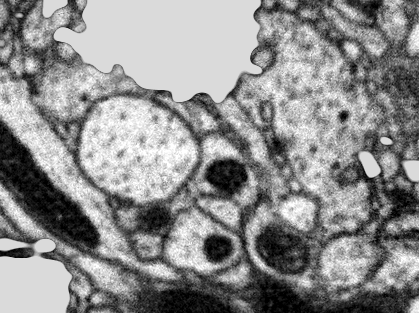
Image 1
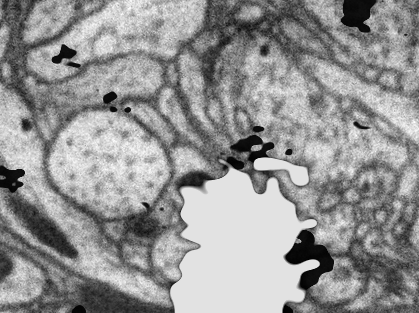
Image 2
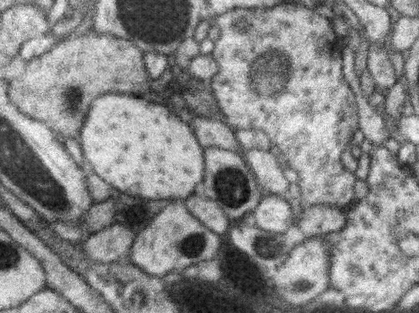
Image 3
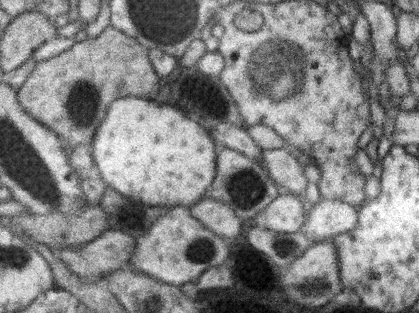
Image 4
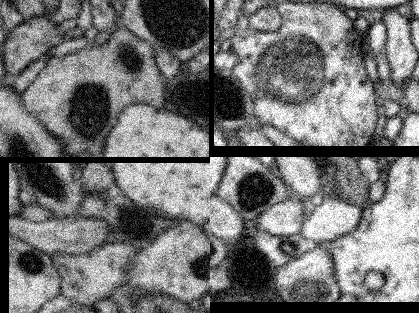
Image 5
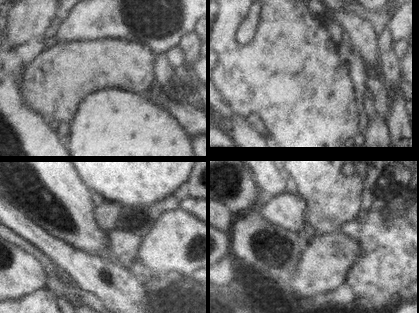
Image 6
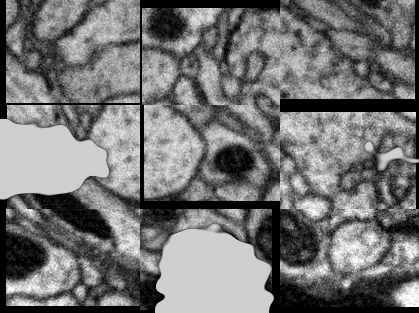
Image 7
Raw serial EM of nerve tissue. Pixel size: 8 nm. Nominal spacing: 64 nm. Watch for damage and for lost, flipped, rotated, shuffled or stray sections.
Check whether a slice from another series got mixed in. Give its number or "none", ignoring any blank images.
none

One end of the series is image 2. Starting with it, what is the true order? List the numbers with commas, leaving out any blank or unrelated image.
2, 7, 1, 6, 3, 4, 5

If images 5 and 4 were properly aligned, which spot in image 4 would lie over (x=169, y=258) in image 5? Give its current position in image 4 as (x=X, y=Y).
(x=157, y=245)

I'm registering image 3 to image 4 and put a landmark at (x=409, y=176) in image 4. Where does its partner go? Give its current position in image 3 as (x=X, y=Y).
(x=393, y=173)

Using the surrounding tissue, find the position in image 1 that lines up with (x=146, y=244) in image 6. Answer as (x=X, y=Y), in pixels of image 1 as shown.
(x=160, y=245)

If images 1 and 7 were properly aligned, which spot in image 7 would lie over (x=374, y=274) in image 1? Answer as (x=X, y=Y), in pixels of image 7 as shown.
(x=373, y=262)

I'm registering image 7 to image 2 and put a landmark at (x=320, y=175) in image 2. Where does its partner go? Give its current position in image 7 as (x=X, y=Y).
(x=341, y=156)

